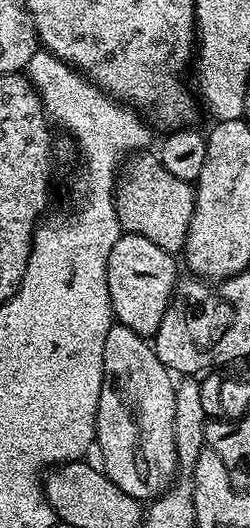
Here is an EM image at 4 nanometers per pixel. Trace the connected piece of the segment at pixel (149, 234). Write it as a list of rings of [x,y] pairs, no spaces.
[[[136,154],[127,161],[128,165],[123,165],[118,176],[118,183],[114,193],[116,209],[118,210],[118,222],[124,232],[138,234],[142,238],[150,238],[154,246],[173,254],[180,254],[184,251],[184,243],[190,230],[190,218],[194,218],[194,206],[196,205],[196,190],[189,181],[182,178],[174,178],[162,166],[159,155],[144,156],[148,154]]]

